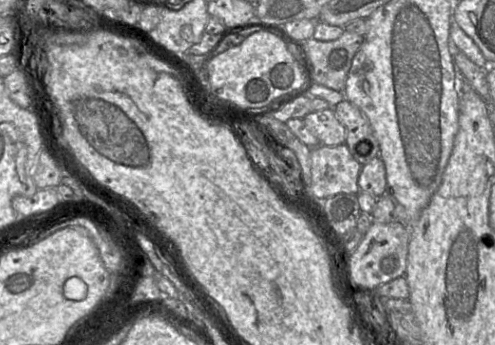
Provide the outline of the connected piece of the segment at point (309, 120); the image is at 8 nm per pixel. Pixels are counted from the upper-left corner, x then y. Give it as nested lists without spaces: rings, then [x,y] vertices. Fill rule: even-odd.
[[[333,108],[310,112],[303,120],[320,144],[336,146],[345,143],[346,129]]]

